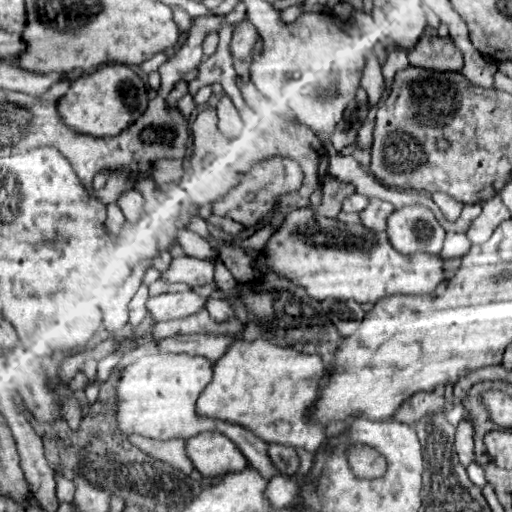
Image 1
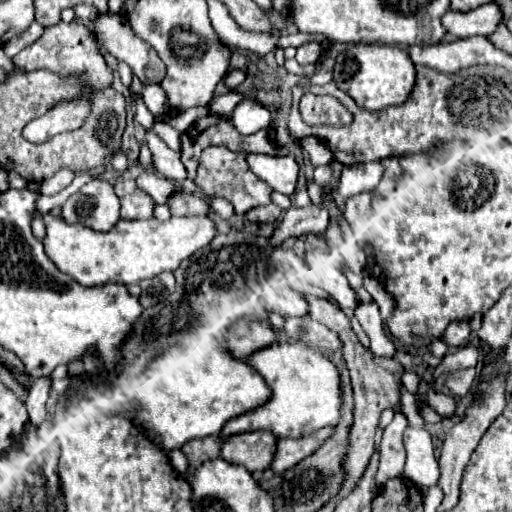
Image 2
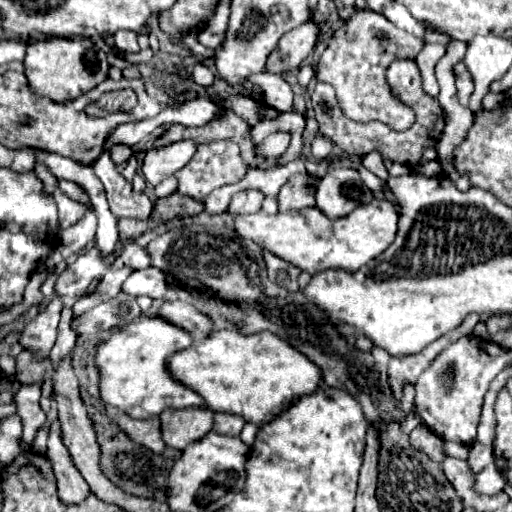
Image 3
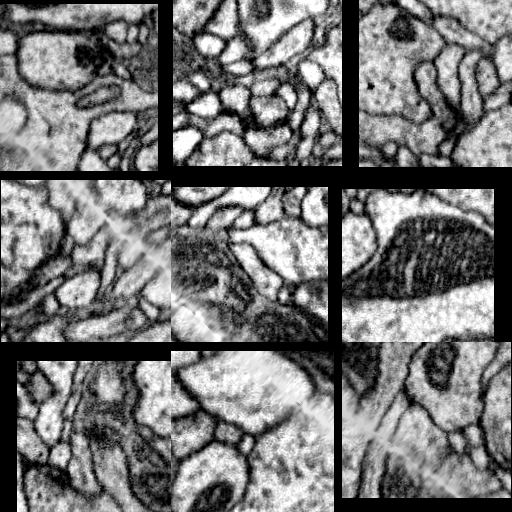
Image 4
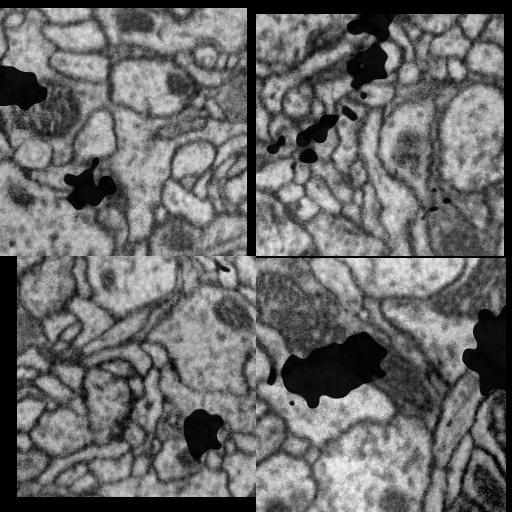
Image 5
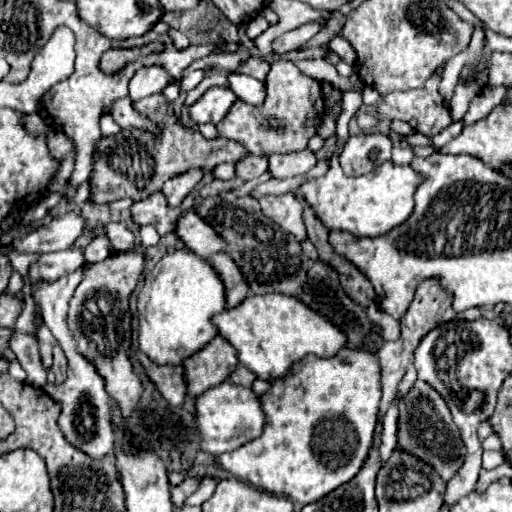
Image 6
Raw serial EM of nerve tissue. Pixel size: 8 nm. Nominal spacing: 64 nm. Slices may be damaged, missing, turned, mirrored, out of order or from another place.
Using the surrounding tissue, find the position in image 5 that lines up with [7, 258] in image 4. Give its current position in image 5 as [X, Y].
[320, 20]

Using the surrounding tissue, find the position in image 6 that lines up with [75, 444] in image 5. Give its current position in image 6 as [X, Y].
[261, 137]

